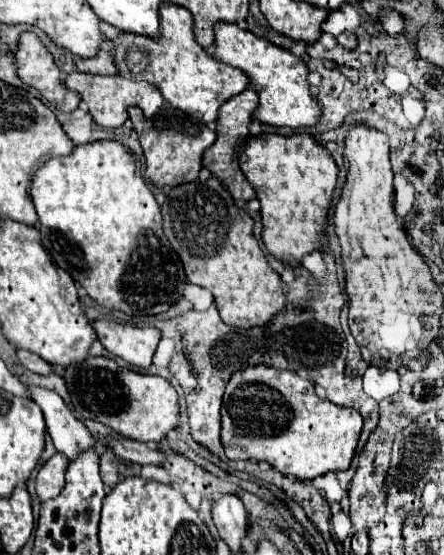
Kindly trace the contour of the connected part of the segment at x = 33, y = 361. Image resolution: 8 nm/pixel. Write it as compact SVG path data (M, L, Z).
M17 350L17 356L19 356L21 364L23 364L27 370L31 370L31 372L37 372L37 374L41 374L41 376L49 376L49 374L53 372L51 364L47 364L47 362L45 362L43 358L39 358L37 354L31 354L31 352L27 352L27 350Z

